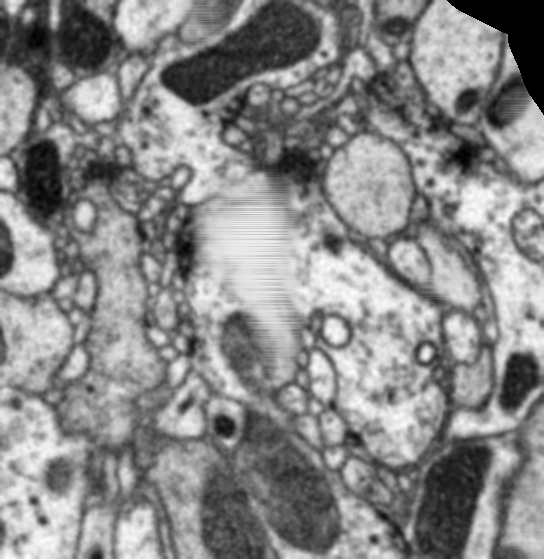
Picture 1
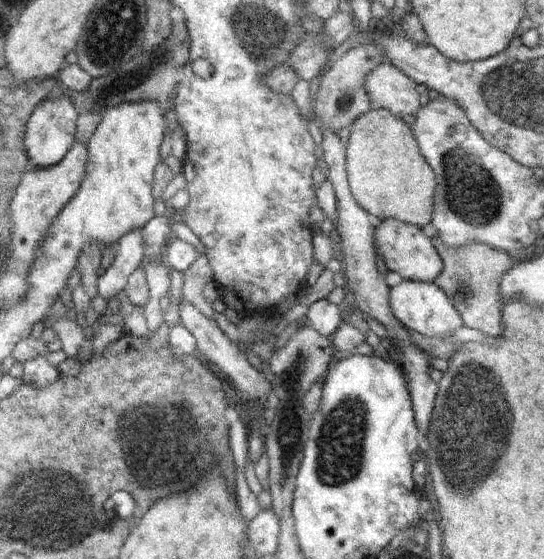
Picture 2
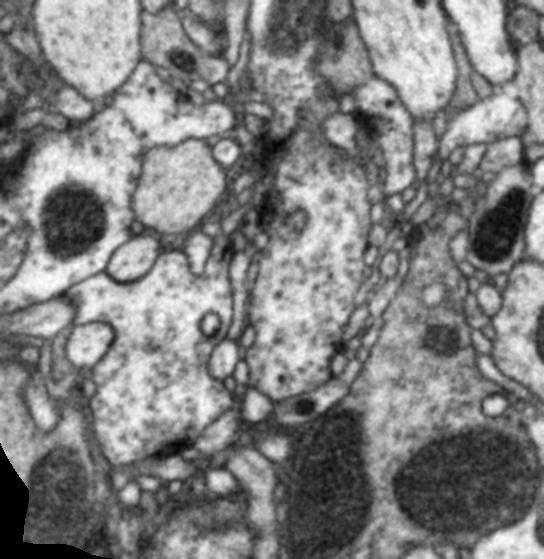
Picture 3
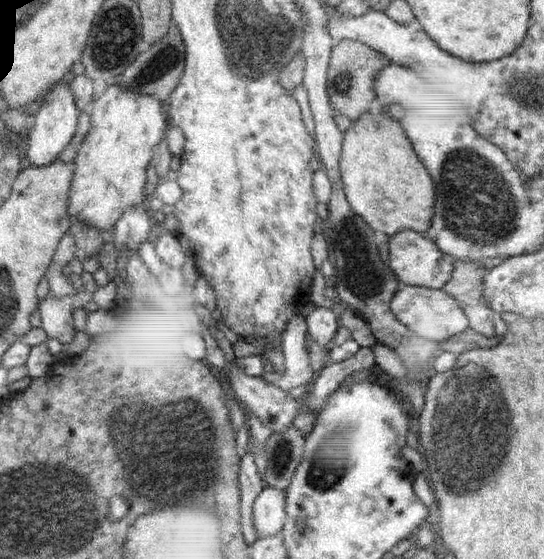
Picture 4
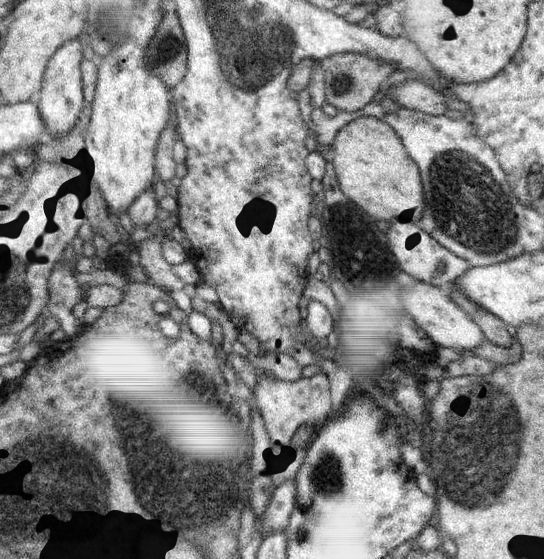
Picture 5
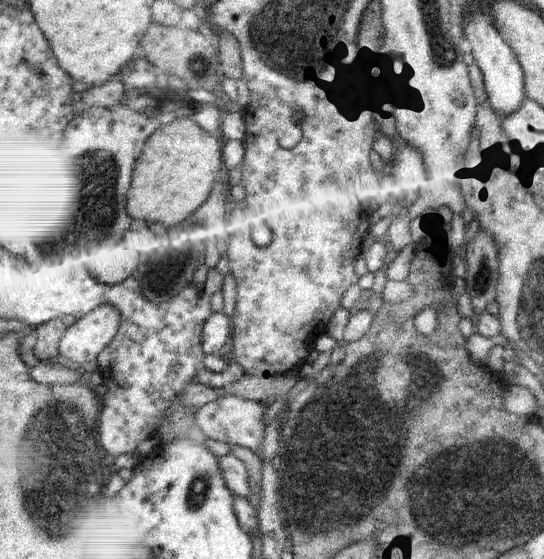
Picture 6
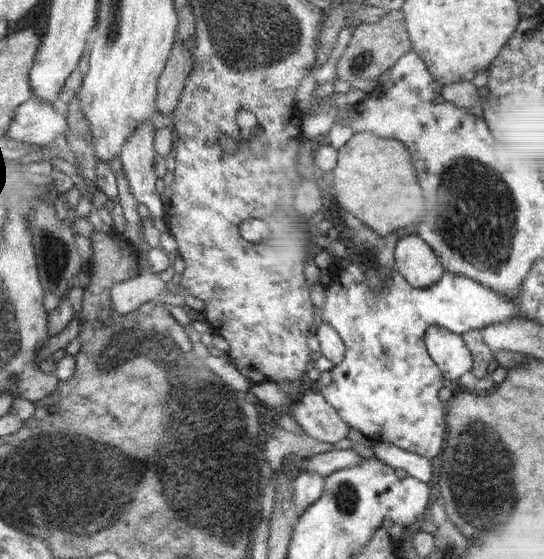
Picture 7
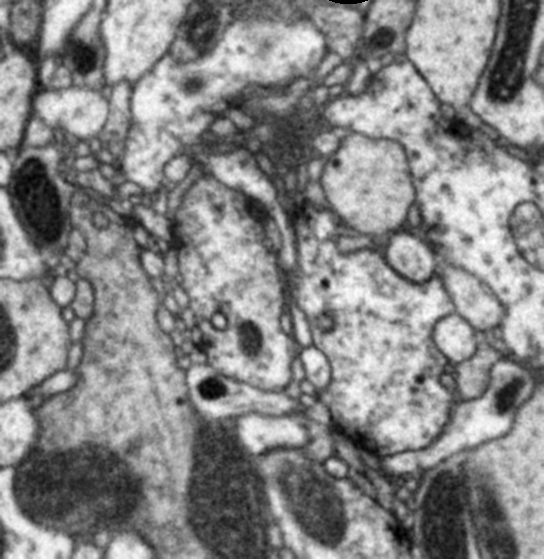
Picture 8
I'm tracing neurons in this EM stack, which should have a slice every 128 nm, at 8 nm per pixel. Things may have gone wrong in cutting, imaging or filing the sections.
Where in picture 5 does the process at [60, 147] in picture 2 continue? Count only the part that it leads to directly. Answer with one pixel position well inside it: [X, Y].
[64, 99]

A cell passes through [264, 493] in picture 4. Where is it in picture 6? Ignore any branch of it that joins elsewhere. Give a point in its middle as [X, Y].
[233, 471]

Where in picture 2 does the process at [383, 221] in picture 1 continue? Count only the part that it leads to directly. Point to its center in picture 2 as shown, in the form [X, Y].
[390, 178]

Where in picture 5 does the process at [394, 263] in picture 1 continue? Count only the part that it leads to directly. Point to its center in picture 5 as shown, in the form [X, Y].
[421, 256]

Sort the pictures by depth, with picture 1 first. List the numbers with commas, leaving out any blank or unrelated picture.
1, 8, 3, 7, 6, 5, 4, 2

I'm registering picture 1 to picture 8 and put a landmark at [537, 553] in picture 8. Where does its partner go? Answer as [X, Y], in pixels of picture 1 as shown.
[543, 558]

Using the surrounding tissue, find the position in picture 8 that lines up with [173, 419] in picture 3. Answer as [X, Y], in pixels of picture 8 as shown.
[369, 417]

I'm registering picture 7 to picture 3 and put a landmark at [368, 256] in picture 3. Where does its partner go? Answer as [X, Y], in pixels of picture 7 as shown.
[177, 261]

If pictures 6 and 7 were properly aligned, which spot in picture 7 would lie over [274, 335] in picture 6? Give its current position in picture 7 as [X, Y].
[271, 328]

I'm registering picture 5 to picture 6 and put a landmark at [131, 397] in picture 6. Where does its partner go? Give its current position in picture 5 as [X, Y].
[404, 390]

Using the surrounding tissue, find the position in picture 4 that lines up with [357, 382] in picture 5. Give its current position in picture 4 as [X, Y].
[358, 388]

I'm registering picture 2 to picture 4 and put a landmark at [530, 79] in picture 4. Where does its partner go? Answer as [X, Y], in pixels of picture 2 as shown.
[521, 80]

